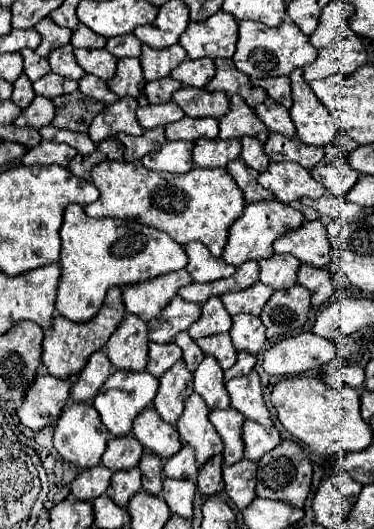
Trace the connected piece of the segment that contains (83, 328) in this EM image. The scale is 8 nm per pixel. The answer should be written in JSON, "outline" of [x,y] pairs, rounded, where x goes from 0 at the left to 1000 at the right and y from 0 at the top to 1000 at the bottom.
{"outline":[[[299,541],[289,548],[278,578],[235,609],[209,612],[209,609],[187,609],[182,601],[150,597],[139,609],[139,624],[118,635],[118,647],[112,647],[112,688],[123,692],[128,707],[139,707],[144,715],[182,715],[187,707],[209,707],[219,699],[219,692],[235,684],[241,669],[257,662],[273,662],[283,654],[289,639],[316,620],[316,612],[326,609],[332,597],[337,597],[337,582],[326,571],[326,548],[316,541]]]}

